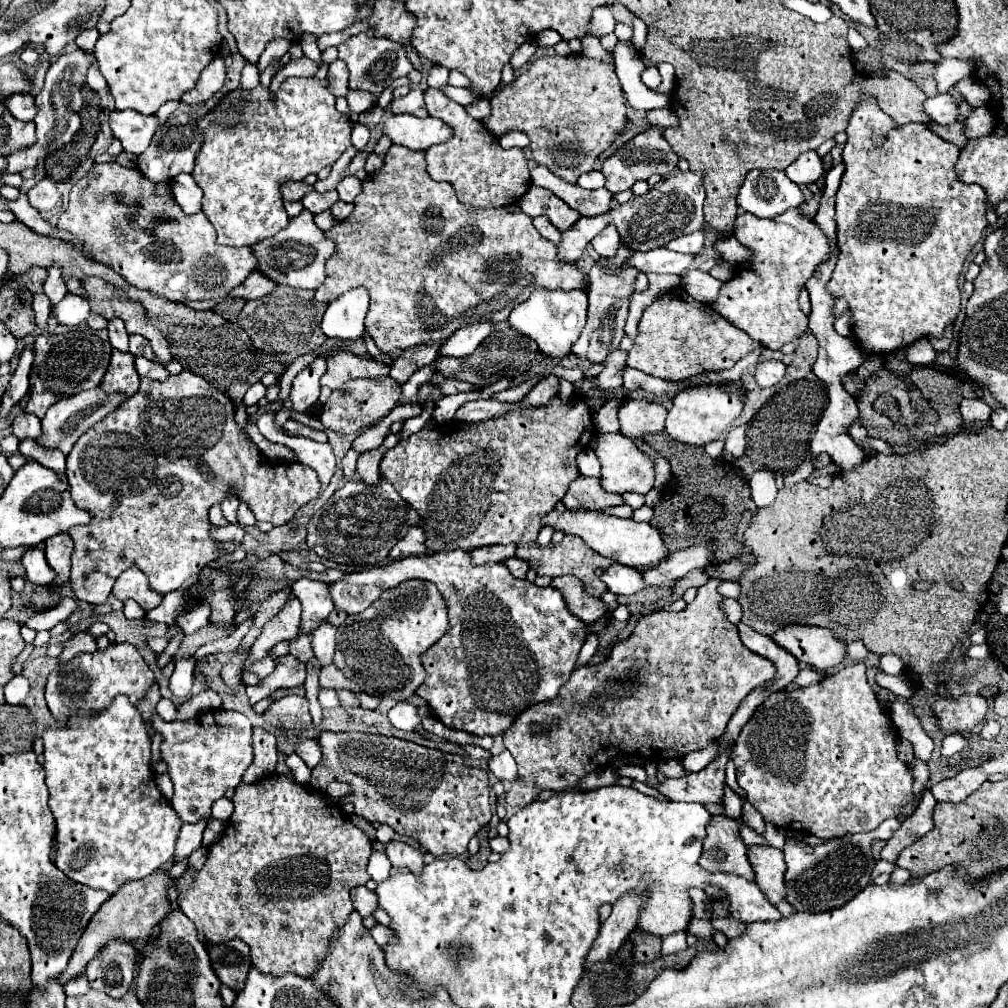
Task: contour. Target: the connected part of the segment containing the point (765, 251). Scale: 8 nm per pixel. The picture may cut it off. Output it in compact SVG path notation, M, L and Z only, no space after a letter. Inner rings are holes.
M790 209L774 219L740 213L734 233L742 245L754 251L750 273L738 273L728 281L712 309L768 349L780 349L808 329L808 317L798 307L798 293L812 277L816 265L828 257L828 237L800 209Z

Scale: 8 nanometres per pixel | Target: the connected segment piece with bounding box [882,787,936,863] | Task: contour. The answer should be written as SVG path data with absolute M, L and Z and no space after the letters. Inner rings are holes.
M926 787L918 811L912 817L908 817L900 825L900 829L896 829L894 835L886 841L886 847L882 849L882 859L884 861L896 863L896 859L898 859L898 855L904 847L912 845L916 839L920 839L922 835L926 835L932 829L932 809L934 809L934 805L936 805L936 799L934 799L930 787Z

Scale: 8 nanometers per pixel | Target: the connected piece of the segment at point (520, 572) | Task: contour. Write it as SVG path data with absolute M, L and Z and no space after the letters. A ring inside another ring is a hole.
M510 557L510 559L502 561L502 563L510 569L510 573L512 573L516 579L524 579L524 577L526 577L526 571L528 571L528 563L526 563L526 561L516 559L516 557Z

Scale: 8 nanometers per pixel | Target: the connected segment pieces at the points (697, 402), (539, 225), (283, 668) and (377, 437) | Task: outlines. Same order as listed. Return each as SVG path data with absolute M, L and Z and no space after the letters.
M742 381L728 383L728 385L704 385L704 387L692 387L686 391L680 391L674 397L674 405L668 411L666 417L666 433L684 445L692 447L704 447L712 441L716 441L738 417L744 407L744 401L740 397Z
M536 217L536 219L534 219L534 227L536 227L536 229L540 231L540 235L546 237L548 241L552 241L552 243L558 243L558 241L560 241L560 231L558 231L552 223L548 223L546 217Z
M284 655L276 661L276 669L266 679L262 679L260 685L246 687L246 695L248 695L250 703L254 705L260 699L272 695L276 689L304 685L304 679L306 679L306 665L300 663L292 655Z
M384 417L384 419L382 419L380 423L376 423L374 427L364 429L364 431L352 441L352 449L354 449L356 453L366 453L366 451L378 449L378 447L384 443L384 439L390 435L390 425L392 425L392 423L388 423L386 417Z

